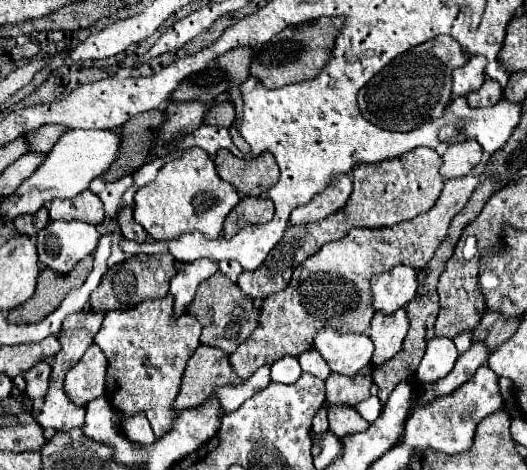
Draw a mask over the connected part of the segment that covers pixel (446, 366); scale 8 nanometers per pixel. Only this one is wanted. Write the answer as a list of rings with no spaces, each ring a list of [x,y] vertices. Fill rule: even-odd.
[[[433,337],[427,341],[425,355],[417,369],[417,379],[421,383],[435,383],[443,379],[453,369],[457,357],[459,353],[449,337]]]

